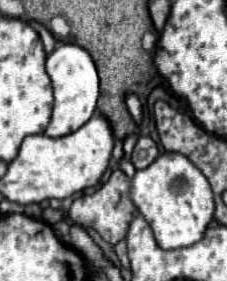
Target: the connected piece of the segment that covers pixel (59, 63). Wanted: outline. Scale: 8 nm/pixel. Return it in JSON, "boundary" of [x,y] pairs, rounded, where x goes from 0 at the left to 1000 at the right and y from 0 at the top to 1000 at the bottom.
{"boundary":[[[269,157],[207,199],[207,263],[233,292],[242,370],[233,370],[233,413],[198,477],[242,491],[295,484],[339,456],[357,456],[419,399],[436,349],[432,256],[383,178],[366,178],[339,157]]]}

